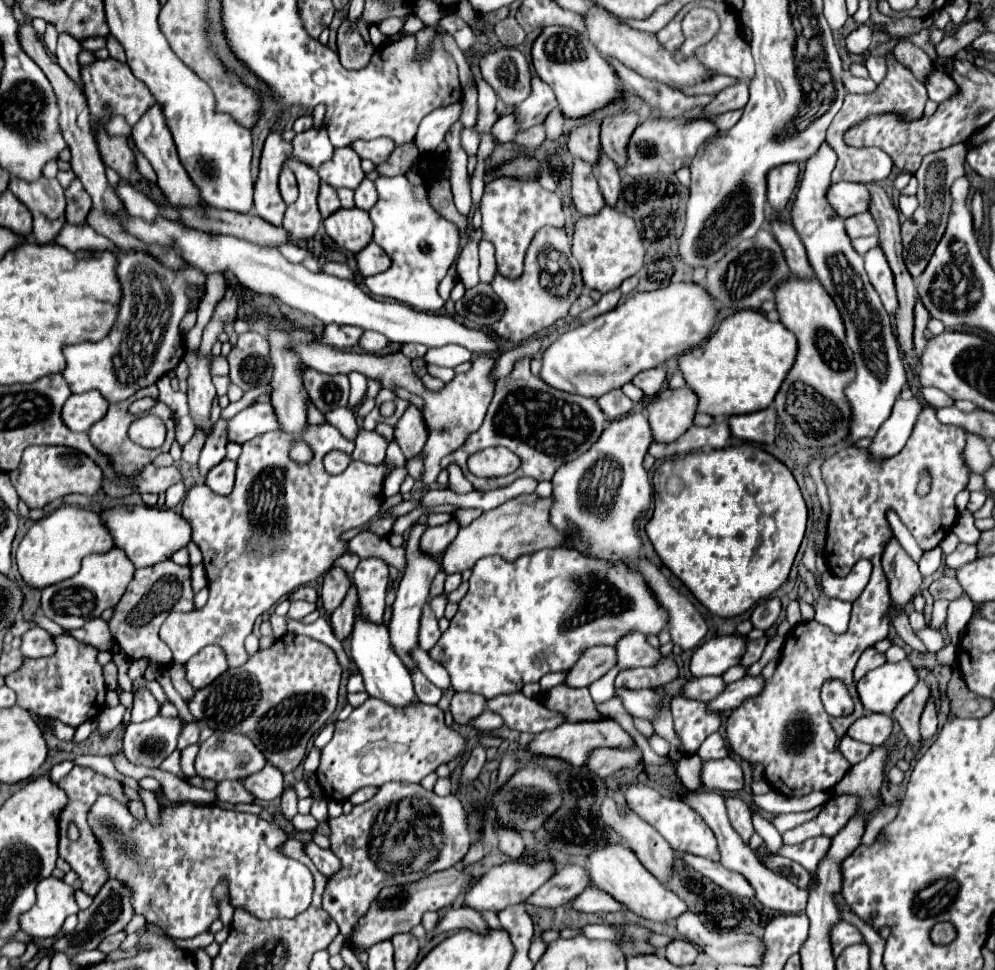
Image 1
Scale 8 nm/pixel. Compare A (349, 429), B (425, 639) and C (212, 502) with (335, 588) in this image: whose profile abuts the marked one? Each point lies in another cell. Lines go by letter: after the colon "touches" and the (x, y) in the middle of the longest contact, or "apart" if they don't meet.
A: apart
B: apart
C: touches (325, 572)

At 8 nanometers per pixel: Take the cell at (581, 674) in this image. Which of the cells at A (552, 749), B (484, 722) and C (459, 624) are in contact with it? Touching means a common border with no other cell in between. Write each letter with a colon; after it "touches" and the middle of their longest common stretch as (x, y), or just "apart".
A: apart
B: apart
C: touches (588, 648)

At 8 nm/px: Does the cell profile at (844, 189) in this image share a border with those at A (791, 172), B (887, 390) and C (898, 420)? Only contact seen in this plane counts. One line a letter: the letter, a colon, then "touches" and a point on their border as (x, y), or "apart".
A: apart
B: touches (831, 205)
C: apart

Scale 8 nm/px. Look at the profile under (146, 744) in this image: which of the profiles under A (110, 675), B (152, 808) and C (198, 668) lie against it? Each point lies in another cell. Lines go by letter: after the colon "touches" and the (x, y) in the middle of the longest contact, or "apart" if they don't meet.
A: apart
B: apart
C: apart

